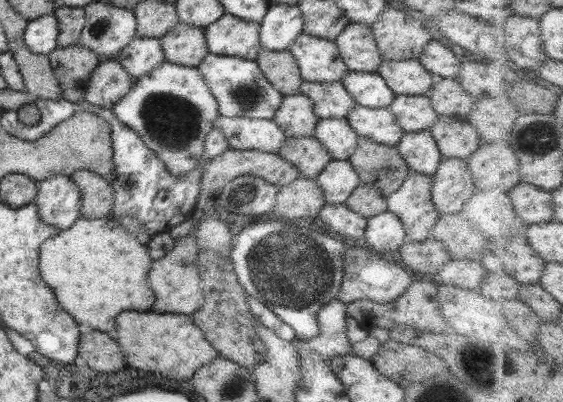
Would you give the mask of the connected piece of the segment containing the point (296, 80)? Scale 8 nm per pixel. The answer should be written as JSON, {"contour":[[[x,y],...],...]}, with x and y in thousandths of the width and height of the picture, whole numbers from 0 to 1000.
{"contour":[[[462,119],[451,154],[485,221],[497,226],[503,239],[533,231],[533,177],[512,124],[478,127]]]}

